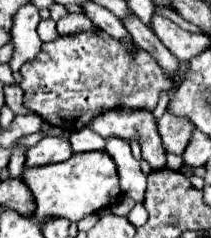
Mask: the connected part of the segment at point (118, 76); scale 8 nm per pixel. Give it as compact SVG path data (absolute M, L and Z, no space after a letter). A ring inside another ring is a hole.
M91 32L59 36L57 40L43 44L41 54L21 66L21 76L23 80L19 86L25 92L25 106L51 126L69 132L87 126L97 114L117 106L153 110L159 92L173 88L173 82L149 54L141 50L137 58L129 58L121 42L107 34L95 36Z

